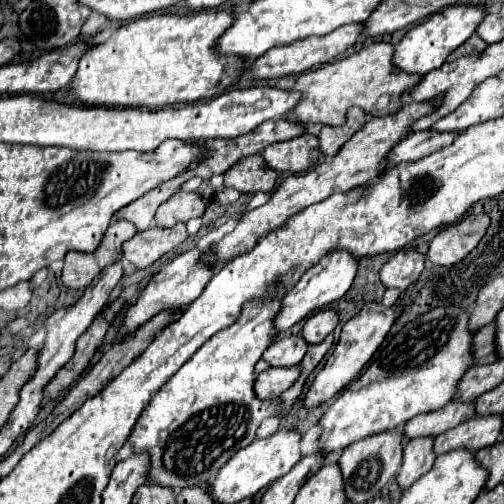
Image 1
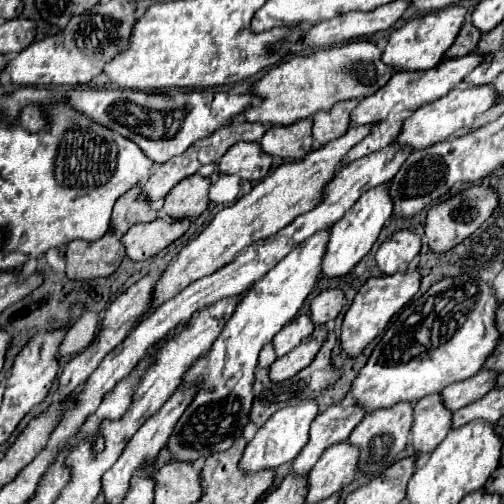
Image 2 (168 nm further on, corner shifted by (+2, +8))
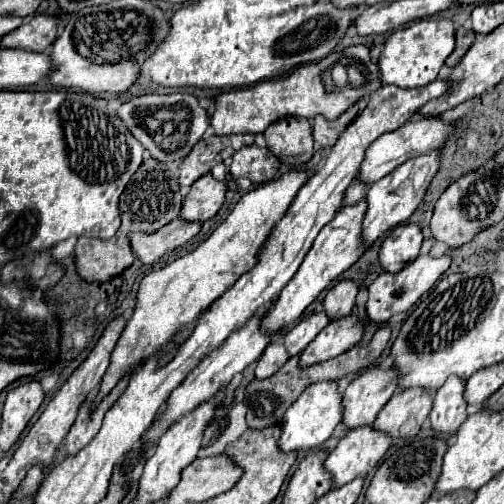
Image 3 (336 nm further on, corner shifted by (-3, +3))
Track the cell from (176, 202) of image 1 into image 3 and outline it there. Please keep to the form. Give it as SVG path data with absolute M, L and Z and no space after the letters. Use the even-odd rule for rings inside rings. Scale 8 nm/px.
M211 173L199 177L183 201L181 207L183 219L201 221L201 223L211 219L221 209L225 201L225 193L227 193L225 181L217 181Z

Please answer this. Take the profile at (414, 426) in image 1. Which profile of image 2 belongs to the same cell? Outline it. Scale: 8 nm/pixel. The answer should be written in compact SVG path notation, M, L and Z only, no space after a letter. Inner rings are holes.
M480 370L476 376L466 378L462 382L456 382L448 388L444 388L440 392L440 398L444 402L444 406L452 412L480 400L486 392L490 392L496 384L496 372L488 372L488 370Z

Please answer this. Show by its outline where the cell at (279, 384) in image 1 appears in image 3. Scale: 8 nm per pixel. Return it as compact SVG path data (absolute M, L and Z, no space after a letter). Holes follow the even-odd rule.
M347 315L331 321L315 339L309 349L301 355L301 365L313 365L319 361L327 361L355 347L365 333L363 323L355 315Z

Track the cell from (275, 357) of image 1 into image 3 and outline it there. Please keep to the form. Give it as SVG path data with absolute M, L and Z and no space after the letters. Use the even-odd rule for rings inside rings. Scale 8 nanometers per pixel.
M325 311L319 313L309 313L305 315L287 335L285 335L285 347L289 351L289 355L297 355L301 353L317 335L321 329L325 329L331 323L331 319L325 315Z

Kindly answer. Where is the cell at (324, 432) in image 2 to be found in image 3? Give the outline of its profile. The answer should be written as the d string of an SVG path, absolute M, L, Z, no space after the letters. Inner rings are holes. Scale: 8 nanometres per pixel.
M369 367L359 373L343 393L343 425L355 429L373 423L397 387L397 371L393 367Z

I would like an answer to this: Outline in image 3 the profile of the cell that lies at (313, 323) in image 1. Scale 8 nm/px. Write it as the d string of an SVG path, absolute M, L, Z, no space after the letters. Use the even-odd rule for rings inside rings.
M343 279L335 287L331 287L325 295L325 301L323 301L327 315L331 319L341 319L341 317L349 315L355 305L357 291L359 291L359 285L349 279Z

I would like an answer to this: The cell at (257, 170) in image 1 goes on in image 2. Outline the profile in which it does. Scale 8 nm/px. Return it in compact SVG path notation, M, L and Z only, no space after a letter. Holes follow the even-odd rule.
M258 142L234 144L218 162L222 174L236 174L240 180L260 182L268 176L272 166L272 156L268 156Z

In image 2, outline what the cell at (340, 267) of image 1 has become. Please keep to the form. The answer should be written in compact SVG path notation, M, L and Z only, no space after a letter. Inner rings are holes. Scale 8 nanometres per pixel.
M380 184L378 188L370 188L332 228L326 244L326 252L322 256L322 278L340 278L348 274L372 248L376 242L384 222L392 216L392 200L388 196L388 186Z

